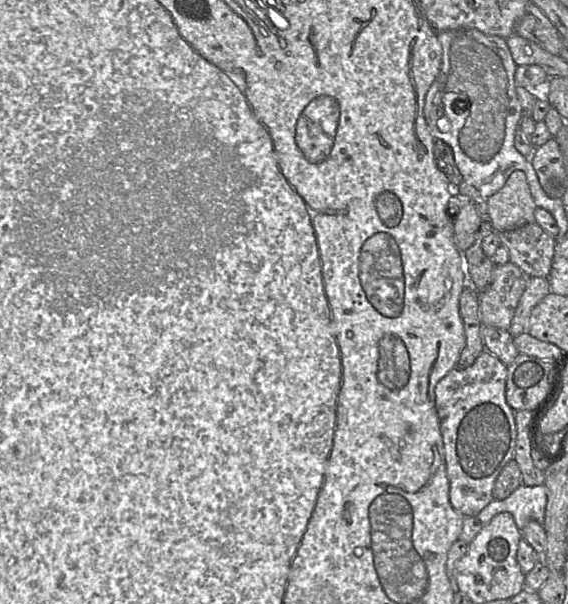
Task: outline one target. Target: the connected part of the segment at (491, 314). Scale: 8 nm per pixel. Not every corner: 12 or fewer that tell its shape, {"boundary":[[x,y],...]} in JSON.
{"boundary":[[511,262],[478,291],[481,324],[509,330],[531,278]]}

